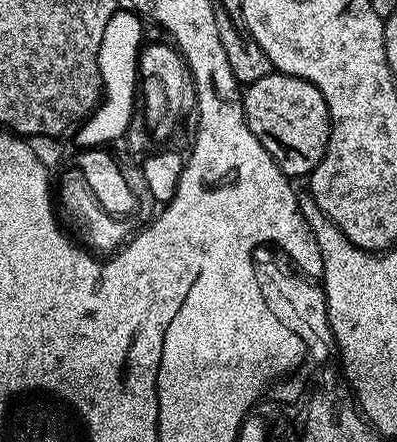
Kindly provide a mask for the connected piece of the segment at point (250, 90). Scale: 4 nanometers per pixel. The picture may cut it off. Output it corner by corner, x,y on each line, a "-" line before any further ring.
273,72
247,83
242,97
250,132
258,136
280,171
292,180
311,175
326,152
330,136
330,116
322,92
312,82

